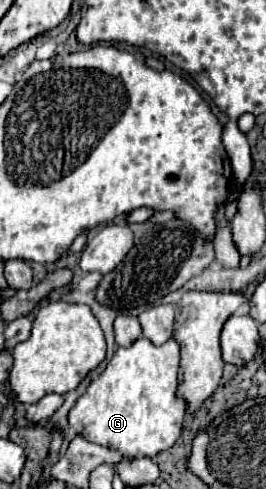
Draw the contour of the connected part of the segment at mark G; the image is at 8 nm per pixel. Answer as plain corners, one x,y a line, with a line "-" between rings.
138,338
130,348
118,348
106,370
88,386
88,390
78,398
74,408
70,410
68,424
74,434
80,434
84,440
118,450
124,460
156,456
174,446
178,436
182,434
182,422
186,414
186,402
176,396
178,386
178,362
180,362
180,346
176,340
168,340
162,346
154,346
146,338

